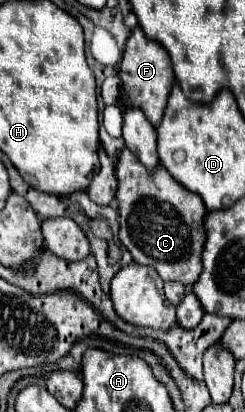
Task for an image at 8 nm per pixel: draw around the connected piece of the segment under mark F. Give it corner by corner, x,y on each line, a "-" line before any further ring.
136,27
136,29
132,29
132,33
126,41
118,75
122,79
122,93
124,93
122,105
140,107
144,111
144,115
148,117
148,121
154,123
154,127
156,127
162,119
166,99
168,99
170,87
174,83
174,71
172,71
172,61
170,61
168,51
158,41
148,39
140,27

